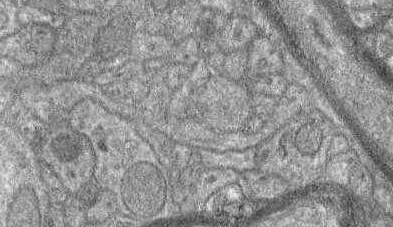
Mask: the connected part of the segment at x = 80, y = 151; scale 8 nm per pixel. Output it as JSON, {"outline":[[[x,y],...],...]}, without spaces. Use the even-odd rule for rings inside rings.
{"outline":[[[68,123],[48,127],[47,137],[38,151],[39,159],[58,176],[71,197],[77,196],[80,189],[93,180],[95,156],[91,143],[85,136],[75,132]]]}

